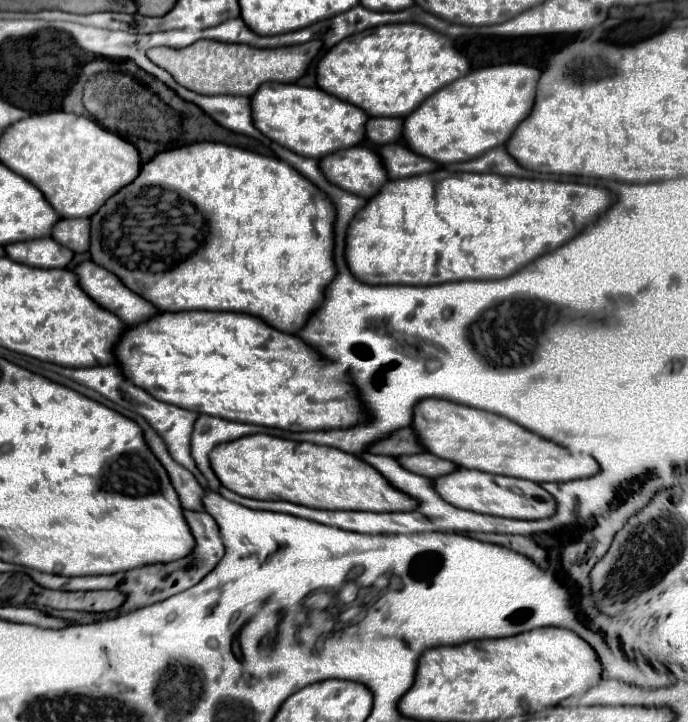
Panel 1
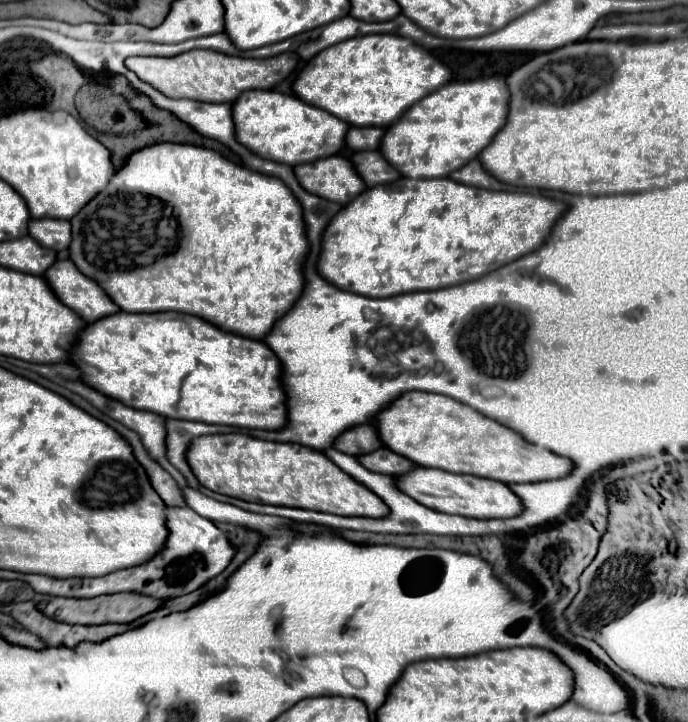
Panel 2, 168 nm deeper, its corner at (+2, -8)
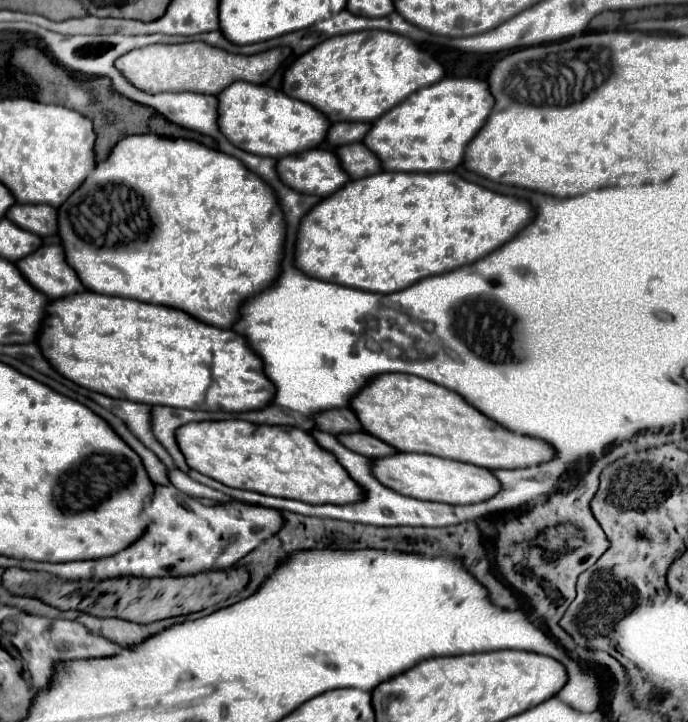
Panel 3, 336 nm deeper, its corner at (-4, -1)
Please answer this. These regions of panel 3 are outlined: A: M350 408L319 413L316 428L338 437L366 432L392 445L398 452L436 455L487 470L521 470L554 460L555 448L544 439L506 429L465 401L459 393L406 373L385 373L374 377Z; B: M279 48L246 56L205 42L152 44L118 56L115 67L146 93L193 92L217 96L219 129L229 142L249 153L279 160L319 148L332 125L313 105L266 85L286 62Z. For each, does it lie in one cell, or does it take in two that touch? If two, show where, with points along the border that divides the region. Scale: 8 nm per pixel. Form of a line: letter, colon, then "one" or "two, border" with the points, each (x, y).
A: two, border (350, 408), (357, 415), (364, 431)
B: two, border (265, 84), (252, 83), (247, 80), (236, 80), (217, 96)

